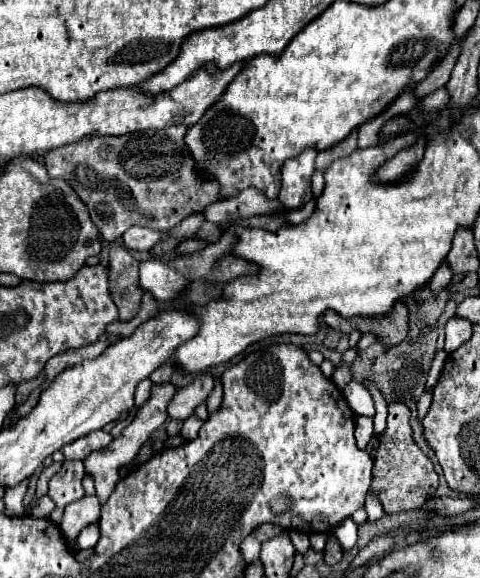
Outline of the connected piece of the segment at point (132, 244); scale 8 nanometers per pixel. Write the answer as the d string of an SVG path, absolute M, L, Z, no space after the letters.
M130 227L122 235L122 243L126 249L136 249L136 251L148 251L152 249L158 241L164 241L168 233L146 229L146 227Z

